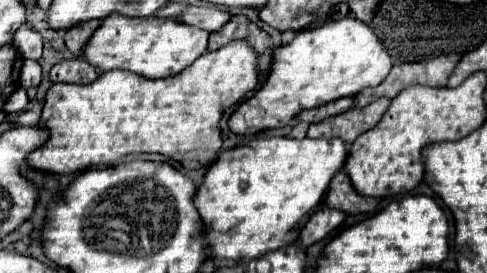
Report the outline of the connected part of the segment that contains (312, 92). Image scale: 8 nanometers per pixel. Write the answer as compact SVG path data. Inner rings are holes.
M341 17L321 27L309 27L273 55L271 75L265 85L247 101L243 101L229 119L233 133L259 133L265 129L285 127L299 111L313 109L341 97L353 97L367 87L377 87L393 67L393 57L379 41L371 25Z

